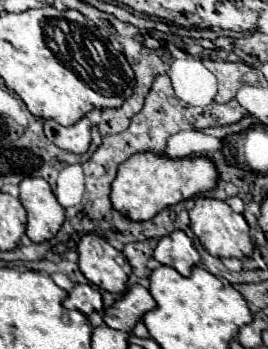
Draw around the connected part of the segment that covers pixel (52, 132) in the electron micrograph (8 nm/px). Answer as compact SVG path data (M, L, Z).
M82 117L76 125L70 125L70 127L64 127L52 119L46 119L44 121L44 133L46 137L58 145L60 149L66 149L66 151L72 151L72 153L86 153L88 147L90 147L90 129L92 129L92 123Z

